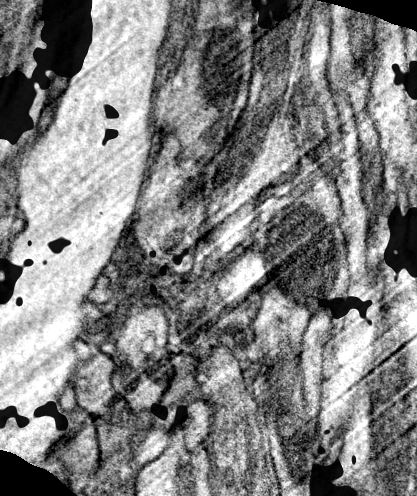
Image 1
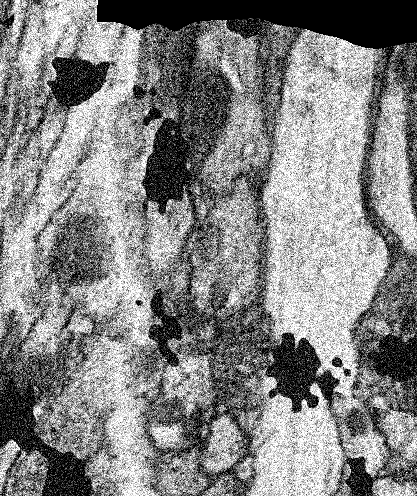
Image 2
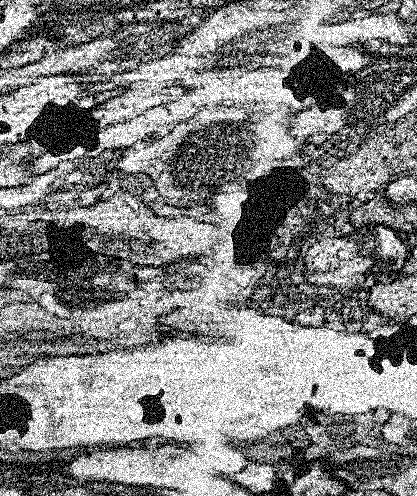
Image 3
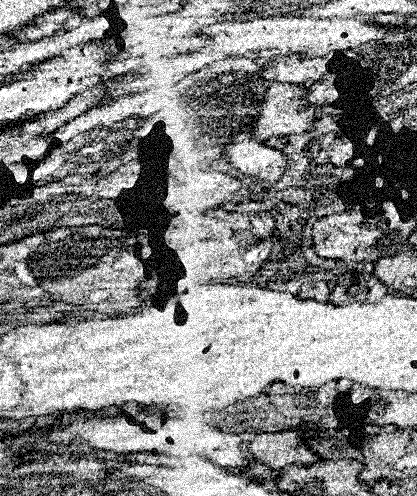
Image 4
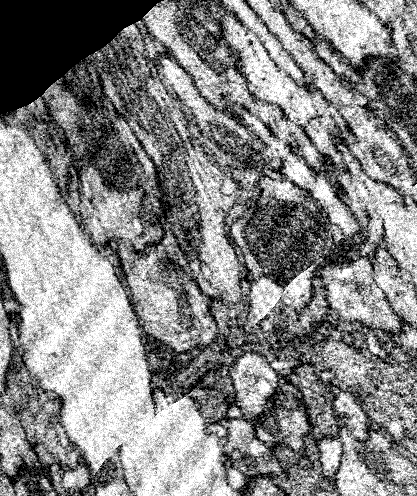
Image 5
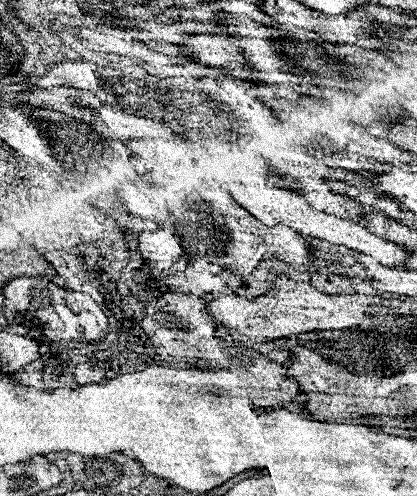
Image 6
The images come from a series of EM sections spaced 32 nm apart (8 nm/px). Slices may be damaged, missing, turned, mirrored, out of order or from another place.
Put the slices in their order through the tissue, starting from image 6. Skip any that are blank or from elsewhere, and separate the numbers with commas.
6, 2, 3, 4, 1, 5

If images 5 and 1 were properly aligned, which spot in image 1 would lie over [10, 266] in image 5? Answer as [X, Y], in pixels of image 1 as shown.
[71, 89]

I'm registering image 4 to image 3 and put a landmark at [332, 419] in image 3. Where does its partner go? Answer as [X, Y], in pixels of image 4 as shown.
[295, 389]

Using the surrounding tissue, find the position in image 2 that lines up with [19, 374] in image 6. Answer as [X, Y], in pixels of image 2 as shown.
[250, 430]

